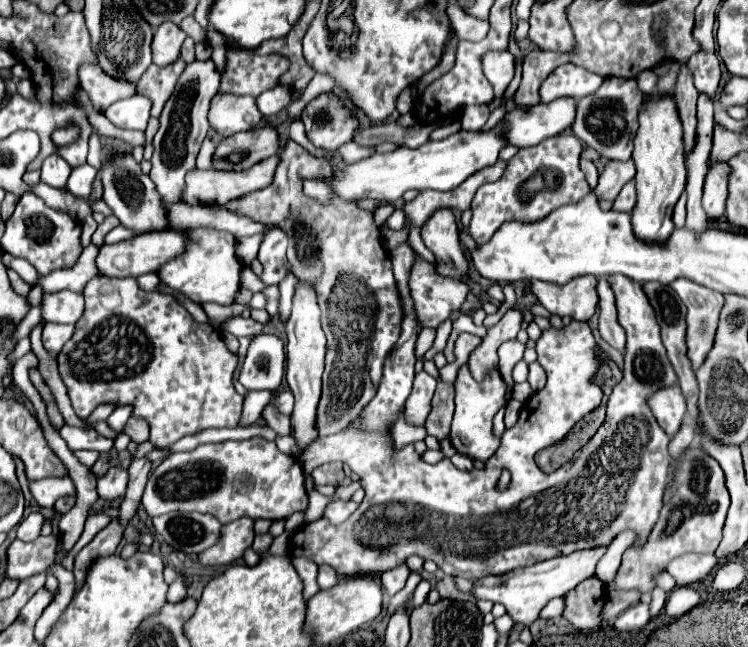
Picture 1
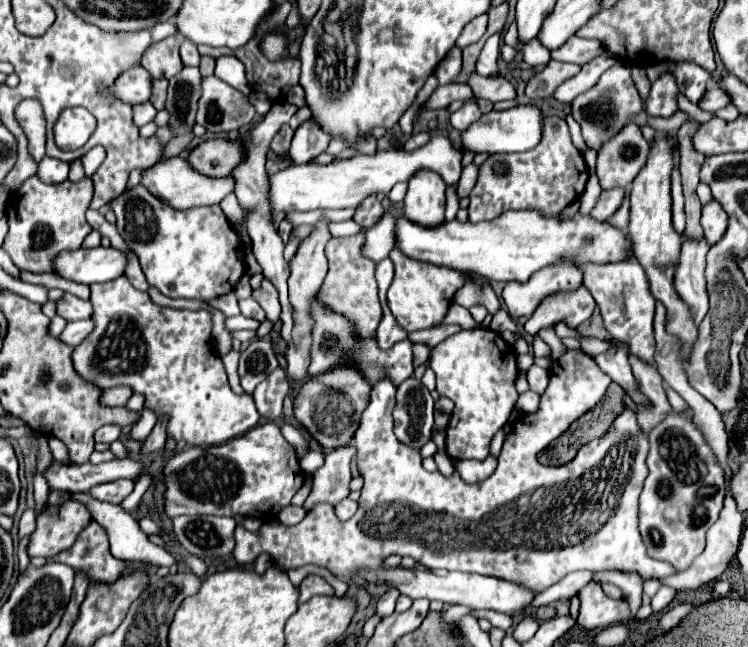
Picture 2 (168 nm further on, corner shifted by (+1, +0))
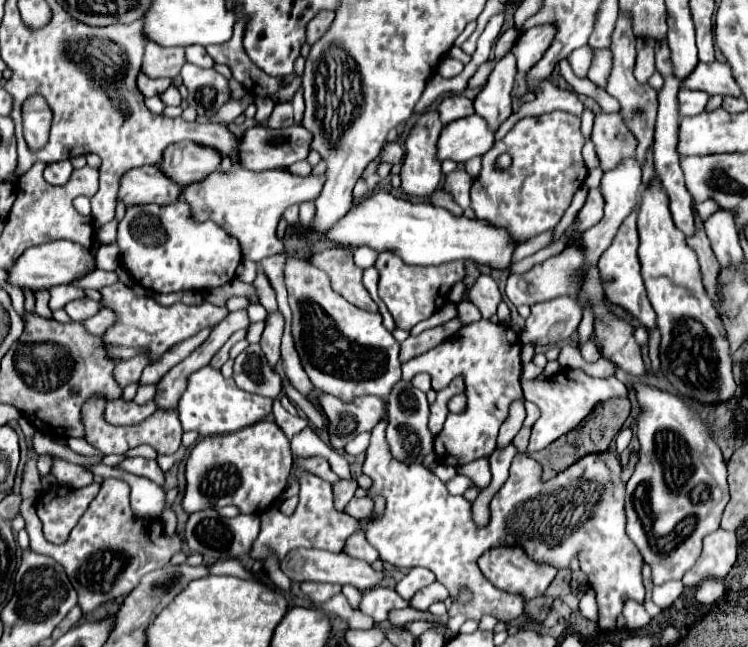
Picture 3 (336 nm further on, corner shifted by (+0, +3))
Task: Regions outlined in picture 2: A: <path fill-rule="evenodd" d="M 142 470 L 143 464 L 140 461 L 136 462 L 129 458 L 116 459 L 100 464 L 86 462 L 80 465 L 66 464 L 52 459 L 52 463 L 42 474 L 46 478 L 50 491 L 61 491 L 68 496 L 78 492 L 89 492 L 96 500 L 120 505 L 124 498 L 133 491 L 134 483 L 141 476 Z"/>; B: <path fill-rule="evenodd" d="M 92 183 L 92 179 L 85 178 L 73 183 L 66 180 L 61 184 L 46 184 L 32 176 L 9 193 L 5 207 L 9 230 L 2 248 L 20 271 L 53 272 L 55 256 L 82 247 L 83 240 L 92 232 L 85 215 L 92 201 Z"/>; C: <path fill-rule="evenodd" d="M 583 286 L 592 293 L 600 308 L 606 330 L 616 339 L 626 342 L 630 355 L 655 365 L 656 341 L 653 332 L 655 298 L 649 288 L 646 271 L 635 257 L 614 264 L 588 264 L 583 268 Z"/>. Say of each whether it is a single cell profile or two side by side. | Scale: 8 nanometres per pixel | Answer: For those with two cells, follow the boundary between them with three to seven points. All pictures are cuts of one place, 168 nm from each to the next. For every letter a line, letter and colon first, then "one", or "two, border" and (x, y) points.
A: two, border (134, 481), (129, 478), (119, 478), (110, 482), (97, 483), (88, 491)
B: one
C: one

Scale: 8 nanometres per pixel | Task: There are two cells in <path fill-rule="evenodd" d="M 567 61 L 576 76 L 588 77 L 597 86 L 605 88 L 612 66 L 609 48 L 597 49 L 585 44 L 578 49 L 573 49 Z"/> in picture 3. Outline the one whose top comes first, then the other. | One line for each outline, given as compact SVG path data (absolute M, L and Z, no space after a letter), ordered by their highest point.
M585 44L578 49L573 49L567 61L573 70L573 73L579 78L586 78L589 66L592 64L592 47L589 44Z
M592 48L592 64L587 77L597 86L605 88L612 66L612 55L609 48Z

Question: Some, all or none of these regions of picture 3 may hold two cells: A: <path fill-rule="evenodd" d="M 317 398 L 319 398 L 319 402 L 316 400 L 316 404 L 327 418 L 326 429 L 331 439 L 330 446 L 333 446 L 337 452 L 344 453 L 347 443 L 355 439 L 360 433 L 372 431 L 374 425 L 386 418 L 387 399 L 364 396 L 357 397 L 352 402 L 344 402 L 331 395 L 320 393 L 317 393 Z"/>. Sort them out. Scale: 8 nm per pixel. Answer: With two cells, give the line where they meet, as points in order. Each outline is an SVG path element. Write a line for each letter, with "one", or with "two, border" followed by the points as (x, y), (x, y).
A: one

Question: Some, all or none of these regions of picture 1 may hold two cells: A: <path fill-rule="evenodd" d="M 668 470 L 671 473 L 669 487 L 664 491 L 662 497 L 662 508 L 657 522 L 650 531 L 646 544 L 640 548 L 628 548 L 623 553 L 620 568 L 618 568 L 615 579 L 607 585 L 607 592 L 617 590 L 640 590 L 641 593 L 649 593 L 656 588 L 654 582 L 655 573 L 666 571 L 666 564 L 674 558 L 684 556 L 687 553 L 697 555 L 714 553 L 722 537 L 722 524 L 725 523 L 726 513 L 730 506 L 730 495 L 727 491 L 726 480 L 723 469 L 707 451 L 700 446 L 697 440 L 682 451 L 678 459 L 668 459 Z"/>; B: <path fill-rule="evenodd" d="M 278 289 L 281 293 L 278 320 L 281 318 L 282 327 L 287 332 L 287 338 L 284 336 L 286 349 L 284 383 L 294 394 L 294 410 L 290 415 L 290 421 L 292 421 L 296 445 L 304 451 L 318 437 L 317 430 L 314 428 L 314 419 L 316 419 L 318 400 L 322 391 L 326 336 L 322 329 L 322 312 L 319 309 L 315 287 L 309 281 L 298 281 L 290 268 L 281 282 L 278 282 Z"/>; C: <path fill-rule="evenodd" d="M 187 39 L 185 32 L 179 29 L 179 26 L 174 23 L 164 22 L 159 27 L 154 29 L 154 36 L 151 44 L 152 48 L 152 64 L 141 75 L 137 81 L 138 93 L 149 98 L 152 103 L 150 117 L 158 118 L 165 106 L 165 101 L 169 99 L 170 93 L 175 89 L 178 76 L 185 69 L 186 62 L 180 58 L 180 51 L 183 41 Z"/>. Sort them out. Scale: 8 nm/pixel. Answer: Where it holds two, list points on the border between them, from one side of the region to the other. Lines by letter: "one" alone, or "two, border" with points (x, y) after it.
A: one
B: two, border (298, 281), (293, 289), (289, 315), (283, 324)
C: two, border (179, 56), (168, 66), (160, 67), (155, 63), (152, 64)

